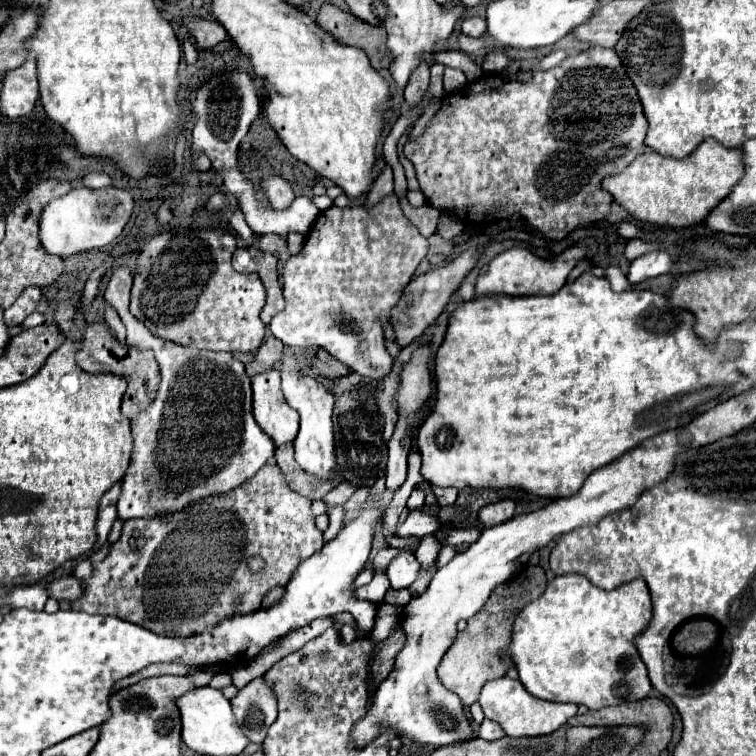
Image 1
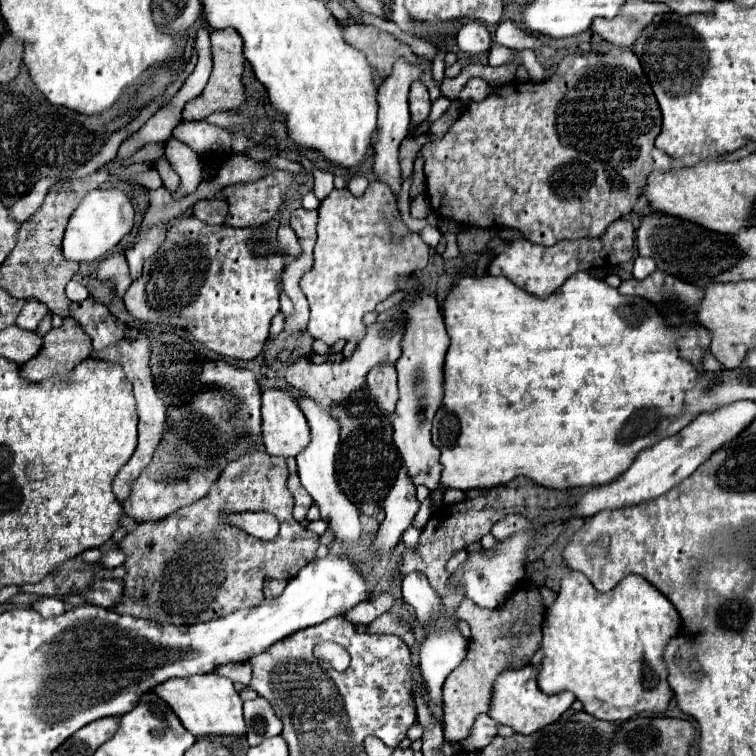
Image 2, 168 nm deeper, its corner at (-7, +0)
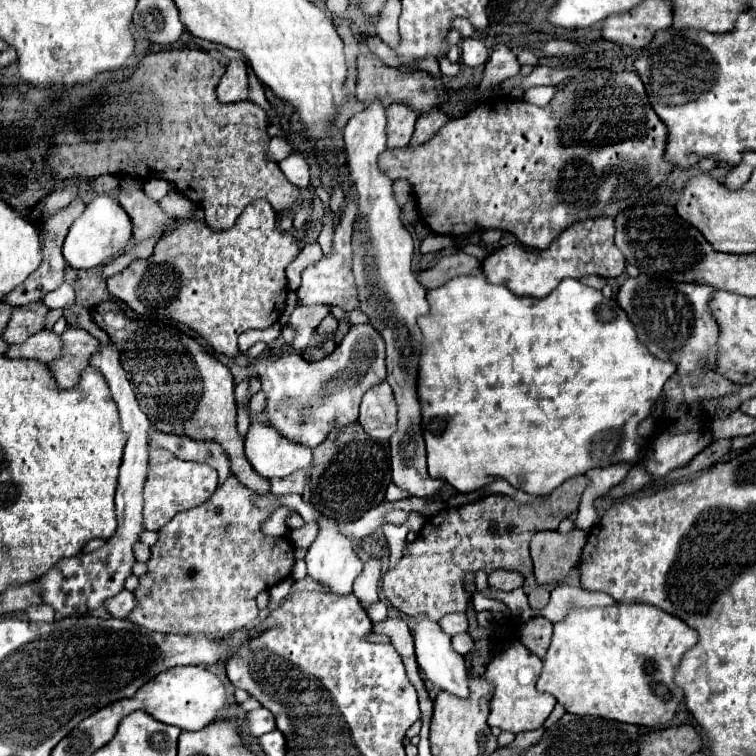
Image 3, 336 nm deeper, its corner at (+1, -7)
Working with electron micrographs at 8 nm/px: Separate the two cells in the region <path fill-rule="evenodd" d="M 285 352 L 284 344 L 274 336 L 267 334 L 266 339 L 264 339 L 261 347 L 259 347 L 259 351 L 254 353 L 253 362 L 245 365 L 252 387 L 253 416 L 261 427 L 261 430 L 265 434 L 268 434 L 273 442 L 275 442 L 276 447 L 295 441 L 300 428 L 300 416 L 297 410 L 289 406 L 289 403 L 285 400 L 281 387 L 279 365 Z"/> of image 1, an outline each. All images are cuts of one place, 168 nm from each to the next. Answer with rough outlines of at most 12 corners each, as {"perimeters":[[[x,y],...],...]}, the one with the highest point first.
{"perimeters":[[[267,334],[253,362],[245,365],[252,378],[266,369],[279,368],[284,344]],[[279,368],[250,378],[252,412],[276,447],[295,441],[297,410]]]}

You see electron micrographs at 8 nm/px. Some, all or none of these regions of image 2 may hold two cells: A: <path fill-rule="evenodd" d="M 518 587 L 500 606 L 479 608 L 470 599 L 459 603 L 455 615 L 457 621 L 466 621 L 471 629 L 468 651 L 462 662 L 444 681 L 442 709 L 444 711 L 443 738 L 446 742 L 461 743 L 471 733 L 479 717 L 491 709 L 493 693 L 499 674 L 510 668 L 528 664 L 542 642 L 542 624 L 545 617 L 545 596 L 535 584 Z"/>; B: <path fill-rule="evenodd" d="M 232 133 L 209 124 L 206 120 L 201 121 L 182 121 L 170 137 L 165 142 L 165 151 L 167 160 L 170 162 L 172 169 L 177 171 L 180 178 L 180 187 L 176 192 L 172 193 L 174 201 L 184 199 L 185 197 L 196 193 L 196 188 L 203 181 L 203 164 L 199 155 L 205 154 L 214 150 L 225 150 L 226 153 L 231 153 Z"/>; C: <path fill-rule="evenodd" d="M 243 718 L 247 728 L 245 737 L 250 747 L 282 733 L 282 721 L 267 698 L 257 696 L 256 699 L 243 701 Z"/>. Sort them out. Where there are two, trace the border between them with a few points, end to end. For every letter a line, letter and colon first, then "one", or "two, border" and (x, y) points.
A: one
B: two, border (173, 137), (186, 143), (198, 155)
C: one

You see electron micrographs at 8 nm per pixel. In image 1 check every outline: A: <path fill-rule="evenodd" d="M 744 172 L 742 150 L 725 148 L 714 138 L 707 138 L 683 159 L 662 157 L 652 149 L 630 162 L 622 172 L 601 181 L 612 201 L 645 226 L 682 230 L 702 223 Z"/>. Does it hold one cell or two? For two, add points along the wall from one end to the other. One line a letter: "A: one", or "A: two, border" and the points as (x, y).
A: one

